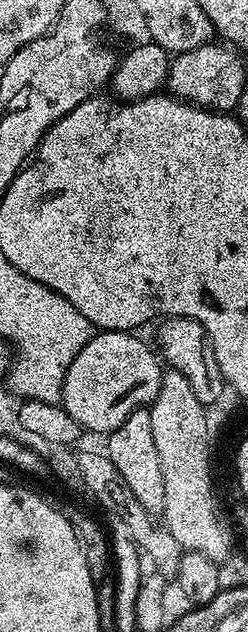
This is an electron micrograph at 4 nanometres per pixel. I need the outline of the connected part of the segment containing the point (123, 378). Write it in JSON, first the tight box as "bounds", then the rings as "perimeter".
{"bounds":[61,330,165,437],"perimeter":[[[100,330],[73,357],[73,365],[65,373],[61,405],[84,432],[96,431],[100,437],[106,436],[134,411],[150,408],[157,397],[165,367],[152,344],[150,347],[137,336],[130,331]]]}

